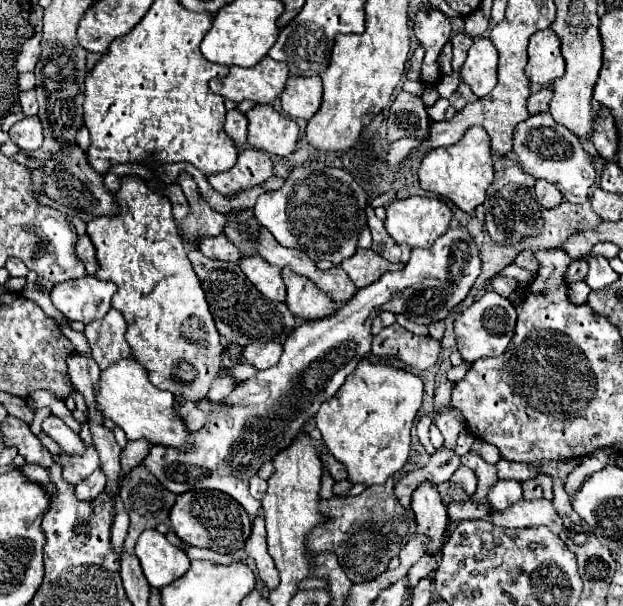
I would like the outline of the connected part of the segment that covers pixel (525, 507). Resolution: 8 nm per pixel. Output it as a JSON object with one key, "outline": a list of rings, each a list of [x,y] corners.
{"outline":[[[539,498],[539,500],[519,500],[511,504],[511,508],[503,512],[495,512],[489,506],[491,522],[503,528],[529,528],[529,526],[547,526],[553,534],[559,534],[563,530],[563,522],[557,516],[551,500]]]}

